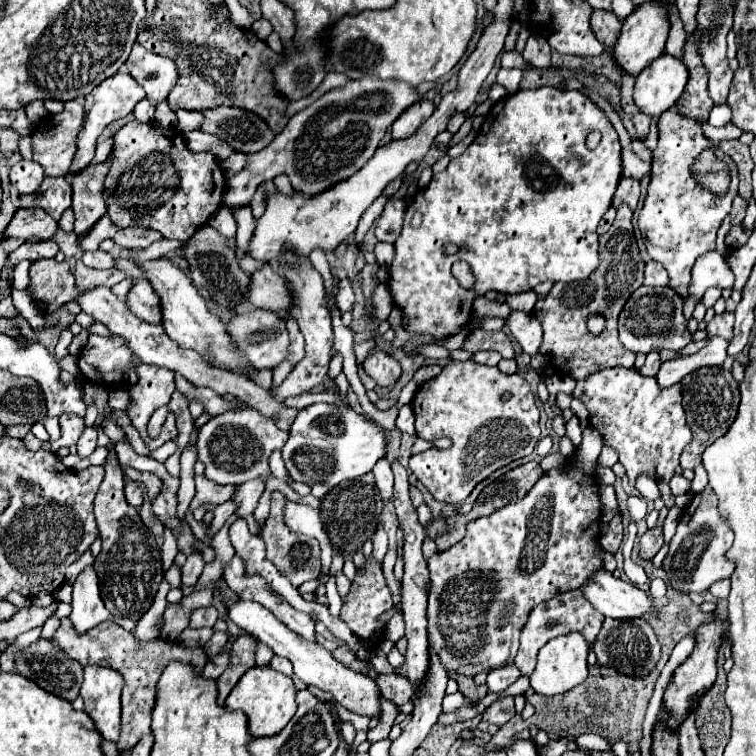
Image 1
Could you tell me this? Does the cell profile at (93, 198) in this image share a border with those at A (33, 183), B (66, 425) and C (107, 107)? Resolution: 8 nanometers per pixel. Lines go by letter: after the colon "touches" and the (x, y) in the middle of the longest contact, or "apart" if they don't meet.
A: apart
B: apart
C: touches (82, 170)

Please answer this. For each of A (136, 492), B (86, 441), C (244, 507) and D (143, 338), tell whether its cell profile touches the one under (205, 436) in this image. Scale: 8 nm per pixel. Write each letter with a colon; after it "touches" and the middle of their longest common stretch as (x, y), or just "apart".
A: apart
B: apart
C: touches (246, 480)
D: touches (268, 417)

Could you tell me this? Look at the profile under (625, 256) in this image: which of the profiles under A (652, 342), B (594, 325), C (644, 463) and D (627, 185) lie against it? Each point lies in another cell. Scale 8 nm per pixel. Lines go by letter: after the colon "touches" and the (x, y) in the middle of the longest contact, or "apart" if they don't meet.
A: touches (617, 322)
B: touches (604, 323)
C: touches (605, 368)
D: touches (627, 204)

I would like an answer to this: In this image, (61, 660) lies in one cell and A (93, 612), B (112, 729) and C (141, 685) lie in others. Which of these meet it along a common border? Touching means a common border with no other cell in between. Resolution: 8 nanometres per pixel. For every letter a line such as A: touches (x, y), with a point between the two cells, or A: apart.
A: apart
B: touches (82, 681)
C: touches (66, 654)

